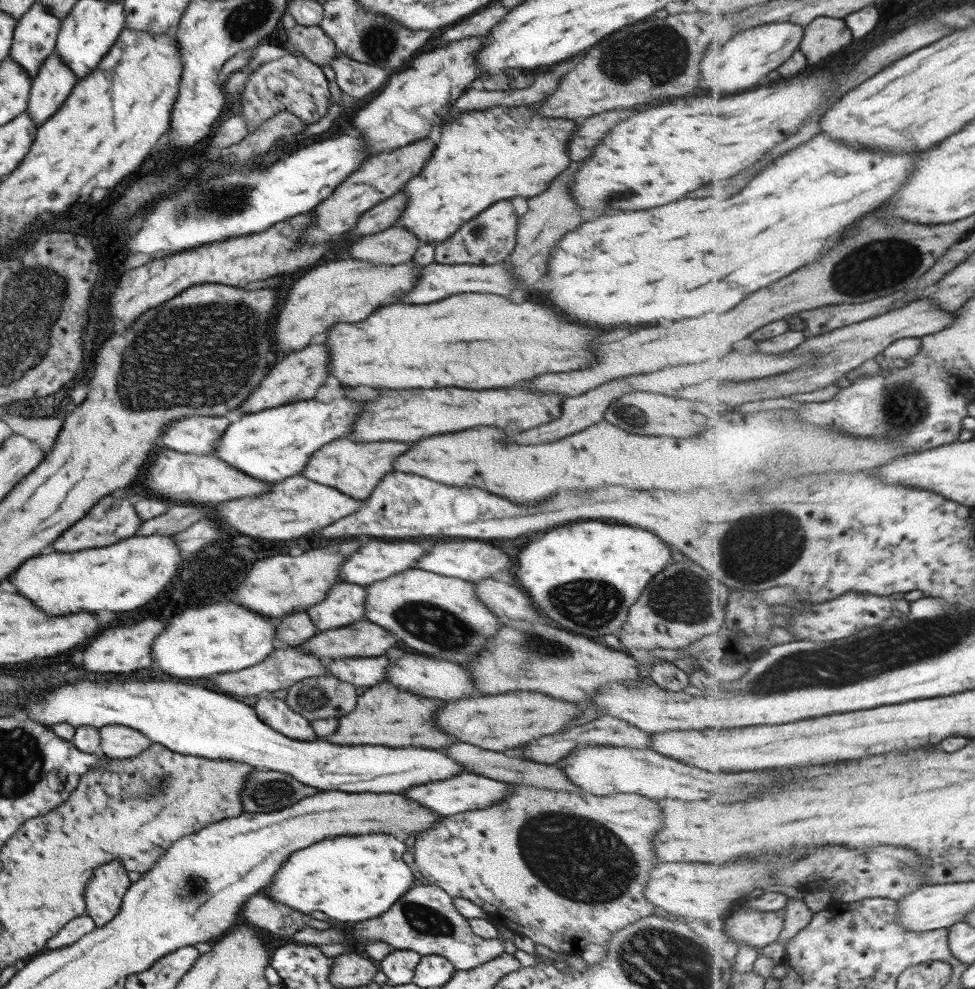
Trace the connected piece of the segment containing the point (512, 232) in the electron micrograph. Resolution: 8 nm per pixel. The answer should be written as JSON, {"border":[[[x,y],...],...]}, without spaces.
{"border":[[[508,201],[496,202],[472,220],[466,221],[448,239],[435,244],[434,263],[440,264],[498,264],[510,255],[516,245],[518,216]]]}

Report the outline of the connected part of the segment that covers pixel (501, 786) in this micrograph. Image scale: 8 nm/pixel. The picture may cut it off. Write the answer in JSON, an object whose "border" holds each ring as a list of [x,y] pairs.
{"border":[[[462,771],[460,775],[454,775],[448,779],[436,779],[435,782],[424,784],[420,788],[408,788],[407,792],[401,792],[401,794],[406,796],[407,800],[414,800],[420,806],[428,808],[428,812],[436,812],[436,816],[446,818],[460,812],[490,807],[492,803],[496,803],[496,801],[503,800],[503,798],[509,796],[511,790],[513,790],[511,784],[492,780],[485,776],[478,776],[468,771]]]}

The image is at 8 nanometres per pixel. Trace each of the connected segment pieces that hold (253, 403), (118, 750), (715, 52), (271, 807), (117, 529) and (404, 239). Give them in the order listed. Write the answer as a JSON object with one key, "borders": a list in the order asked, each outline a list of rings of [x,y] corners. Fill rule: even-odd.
{"borders":[[[[308,346],[308,348],[300,350],[300,352],[288,354],[282,362],[278,362],[276,366],[272,366],[272,370],[260,382],[260,386],[254,392],[250,393],[246,397],[246,400],[244,400],[244,403],[239,406],[240,410],[246,412],[246,414],[250,414],[268,408],[276,408],[284,404],[314,398],[316,390],[320,388],[320,384],[328,376],[328,372],[326,372],[326,360],[328,360],[326,346]]],[[[110,724],[99,729],[99,752],[110,759],[137,757],[154,744],[132,728]]],[[[776,22],[742,30],[732,42],[723,47],[708,46],[700,61],[701,80],[704,82],[701,86],[708,88],[710,92],[724,94],[756,88],[764,78],[768,78],[770,72],[779,70],[801,49],[806,34],[807,27],[802,24]]],[[[257,769],[248,776],[245,788],[241,793],[242,809],[246,813],[273,813],[292,806],[294,802],[316,794],[318,791],[308,784],[302,784],[288,773]]],[[[108,496],[104,500],[100,500],[94,508],[90,508],[90,512],[76,522],[76,526],[68,528],[64,532],[64,536],[60,536],[54,542],[54,550],[56,552],[78,552],[78,550],[86,550],[91,548],[104,548],[110,544],[126,540],[136,534],[138,527],[142,525],[140,516],[136,514],[134,505],[126,500],[110,500]]],[[[392,226],[377,234],[365,235],[348,248],[348,258],[374,266],[396,266],[412,260],[422,242],[402,226]]]]}

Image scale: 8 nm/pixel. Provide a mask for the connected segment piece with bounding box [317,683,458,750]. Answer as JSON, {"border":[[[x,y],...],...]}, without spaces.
{"border":[[[382,683],[369,688],[357,699],[354,710],[338,719],[334,734],[318,736],[317,740],[340,746],[386,746],[388,748],[430,748],[442,750],[458,738],[433,726],[433,714],[448,701],[422,697]]]}

